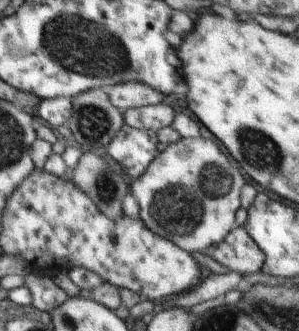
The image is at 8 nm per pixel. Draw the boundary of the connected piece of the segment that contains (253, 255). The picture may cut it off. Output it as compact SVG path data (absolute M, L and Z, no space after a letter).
M243 226L234 227L230 231L214 249L212 258L226 269L246 275L262 271L266 261L264 251L256 245Z

